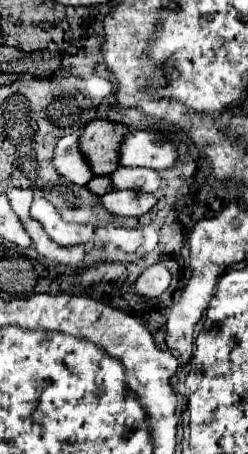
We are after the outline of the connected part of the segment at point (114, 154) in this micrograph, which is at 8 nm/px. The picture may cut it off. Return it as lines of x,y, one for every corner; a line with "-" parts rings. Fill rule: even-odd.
94,120
90,122
80,136
80,150
92,166
96,176
112,174
120,162
120,144
126,134
132,130
126,124
110,122
110,120

